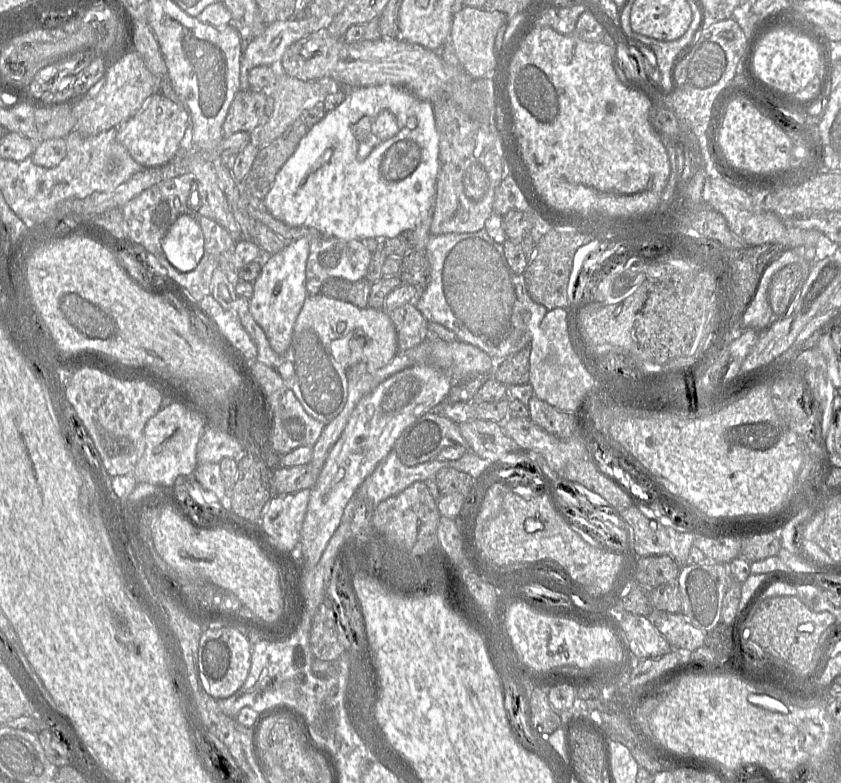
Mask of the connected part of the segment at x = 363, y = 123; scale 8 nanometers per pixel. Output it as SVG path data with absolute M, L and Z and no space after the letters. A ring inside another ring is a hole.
M392 85L354 88L348 91L345 100L335 110L327 112L324 118L309 129L308 133L301 139L293 155L277 173L274 184L263 203L274 218L286 225L315 228L325 237L343 240L391 239L404 231L414 230L426 218L430 208L434 206L439 170L439 151L439 135L431 102L422 100L411 92Z

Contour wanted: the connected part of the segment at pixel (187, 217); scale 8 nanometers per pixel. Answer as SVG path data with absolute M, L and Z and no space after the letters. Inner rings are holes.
M190 209L189 212L179 215L162 240L165 258L181 272L193 270L204 254L204 235L198 222L194 219L196 214Z

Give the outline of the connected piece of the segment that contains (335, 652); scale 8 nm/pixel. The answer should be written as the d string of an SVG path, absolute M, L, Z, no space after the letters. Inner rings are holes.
M327 588L326 597L312 620L310 648L314 659L321 661L335 661L344 653L344 647L338 640L336 615L327 598Z

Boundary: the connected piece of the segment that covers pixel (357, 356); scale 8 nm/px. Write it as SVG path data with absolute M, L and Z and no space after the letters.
M220 267L212 274L211 295L240 320L258 349L257 360L276 370L305 411L325 425L343 410L347 402L347 369L365 363L371 373L387 366L399 351L395 326L384 310L359 308L316 294L307 296L294 324L291 344L285 354L278 354L254 320L249 300L236 293L235 280L229 280Z

